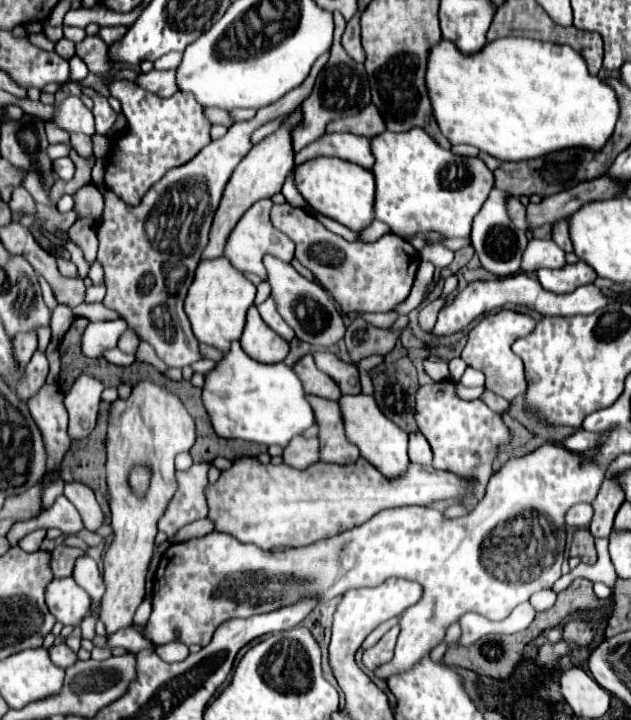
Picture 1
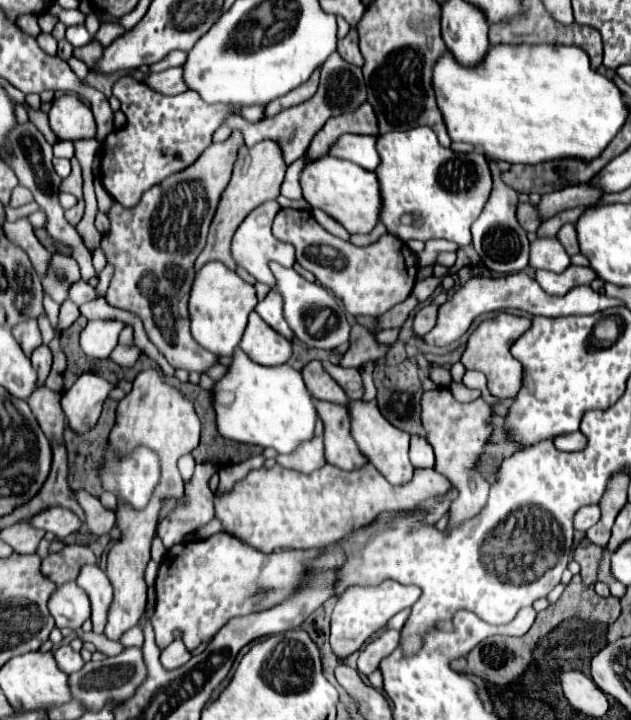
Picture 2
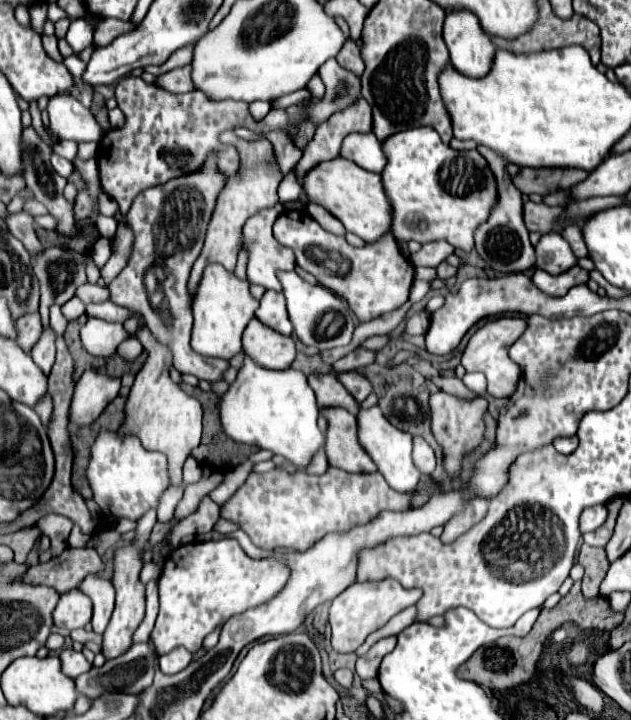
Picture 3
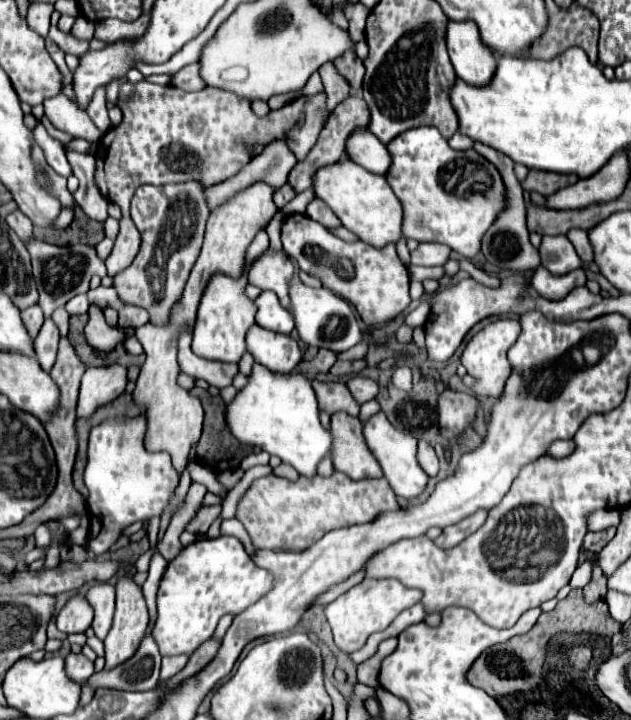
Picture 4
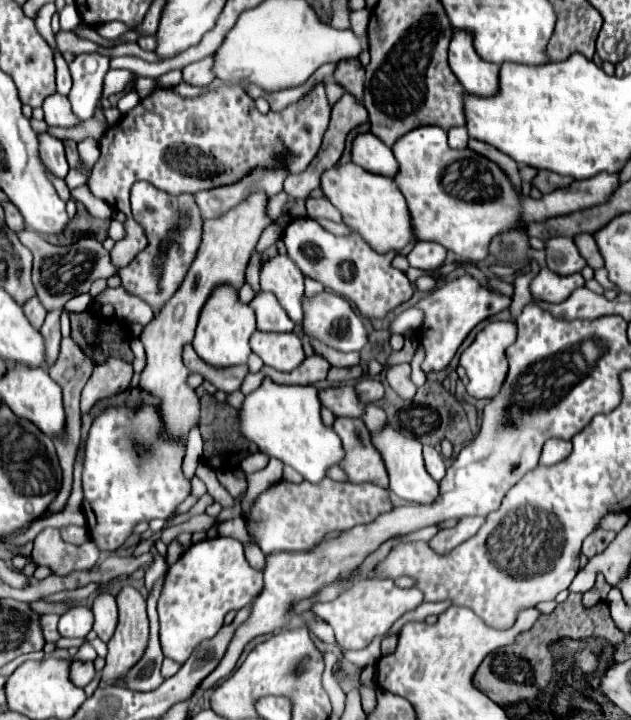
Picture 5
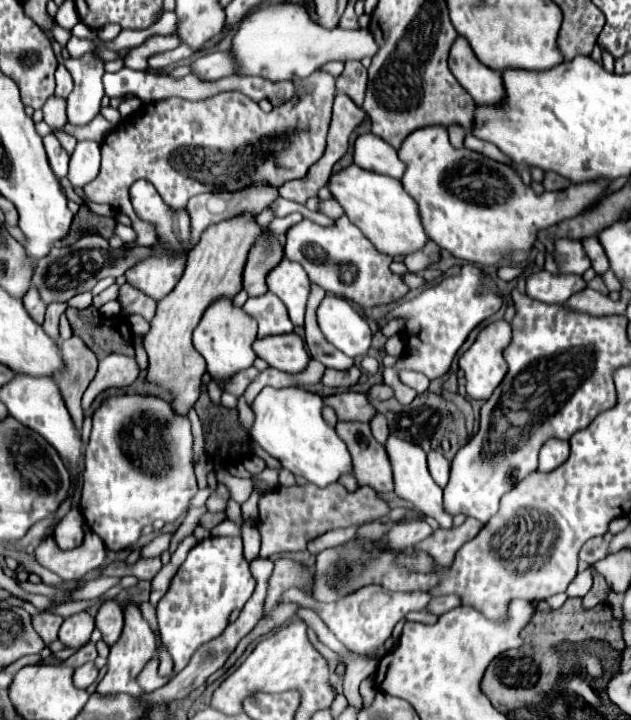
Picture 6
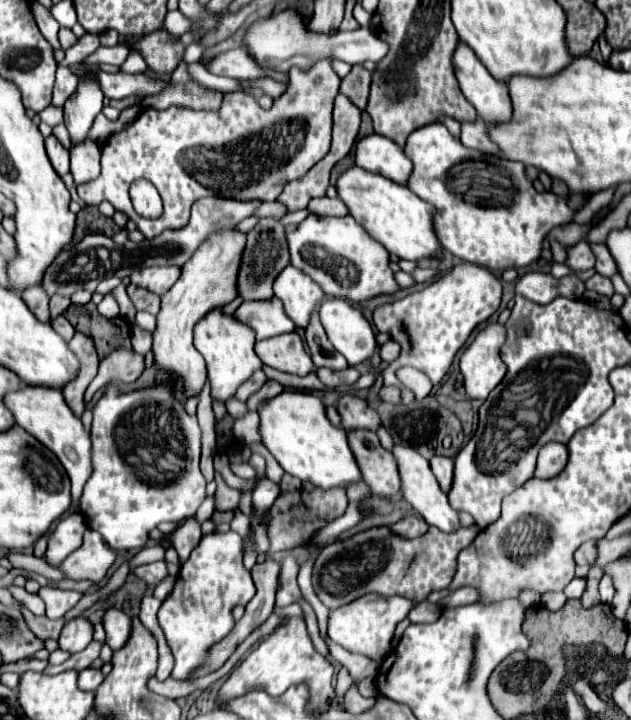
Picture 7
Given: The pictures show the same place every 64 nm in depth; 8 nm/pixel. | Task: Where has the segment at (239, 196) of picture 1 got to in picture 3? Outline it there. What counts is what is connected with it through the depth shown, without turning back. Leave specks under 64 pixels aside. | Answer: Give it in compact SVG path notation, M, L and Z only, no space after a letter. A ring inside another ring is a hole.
M240 138L240 148L236 146L236 150L240 154L240 166L228 178L228 184L224 186L224 190L218 196L218 204L216 204L216 210L214 210L210 226L208 226L204 248L202 248L198 260L194 262L194 268L192 268L192 274L190 274L190 282L188 282L190 294L194 294L196 284L200 282L202 270L208 264L218 262L226 270L234 272L236 258L238 258L238 248L240 248L240 240L242 240L244 222L252 214L256 214L260 208L268 208L268 206L278 202L276 190L278 190L278 184L282 182L282 174L280 174L278 162L274 158L272 144L266 138L256 138L256 140L242 140Z

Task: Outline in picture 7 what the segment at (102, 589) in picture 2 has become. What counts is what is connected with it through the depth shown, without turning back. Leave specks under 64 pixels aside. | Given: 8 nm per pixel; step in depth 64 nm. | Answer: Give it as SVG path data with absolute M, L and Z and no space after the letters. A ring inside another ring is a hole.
M108 608L102 616L102 624L106 630L106 644L112 650L120 650L130 636L130 616L118 608Z

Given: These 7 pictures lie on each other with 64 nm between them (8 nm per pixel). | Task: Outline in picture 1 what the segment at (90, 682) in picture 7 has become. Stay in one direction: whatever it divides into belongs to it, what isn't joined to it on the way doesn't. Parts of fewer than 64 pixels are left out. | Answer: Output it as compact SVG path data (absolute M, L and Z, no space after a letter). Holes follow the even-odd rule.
M64 642L50 646L50 648L48 648L48 654L50 654L50 660L52 660L56 666L60 666L60 668L66 668L66 666L74 664L76 658L78 658Z

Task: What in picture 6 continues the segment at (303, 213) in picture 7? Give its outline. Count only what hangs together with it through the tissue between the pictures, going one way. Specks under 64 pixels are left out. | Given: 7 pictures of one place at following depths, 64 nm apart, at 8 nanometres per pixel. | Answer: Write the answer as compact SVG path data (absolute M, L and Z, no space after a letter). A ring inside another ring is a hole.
M290 214L290 216L286 216L286 218L274 218L274 222L270 222L268 224L268 228L270 228L270 232L274 232L276 236L282 236L292 224L298 224L302 220L302 214Z

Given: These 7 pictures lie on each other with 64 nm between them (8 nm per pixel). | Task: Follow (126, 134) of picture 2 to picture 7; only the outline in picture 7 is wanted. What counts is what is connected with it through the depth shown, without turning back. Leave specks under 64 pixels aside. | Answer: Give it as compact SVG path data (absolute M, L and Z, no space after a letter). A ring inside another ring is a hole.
M330 60L316 62L308 72L300 72L292 68L290 86L284 96L280 96L272 110L262 110L254 96L246 92L224 92L222 104L218 110L192 110L170 106L166 110L142 108L136 120L126 126L122 132L112 134L102 144L102 172L94 182L86 182L78 186L78 196L88 206L98 206L100 202L110 202L116 210L124 212L136 228L144 234L146 240L152 240L164 230L178 230L188 224L188 212L194 200L204 196L232 196L236 200L276 200L282 188L292 178L302 178L316 162L320 162L330 150L330 134L332 134L332 104L338 94L340 78L332 70ZM208 148L220 148L220 160L208 160ZM146 178L150 180L164 202L164 216L158 220L148 220L138 216L133 208L128 188L134 180Z

